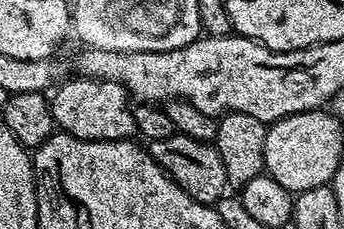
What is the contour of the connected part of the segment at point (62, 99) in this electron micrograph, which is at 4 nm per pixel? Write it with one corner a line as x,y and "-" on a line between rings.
74,78
68,83
60,82
54,88
55,95
50,96
51,112
58,130
78,139
130,139
136,134
135,113
132,104
127,104
127,90
120,83
108,79

